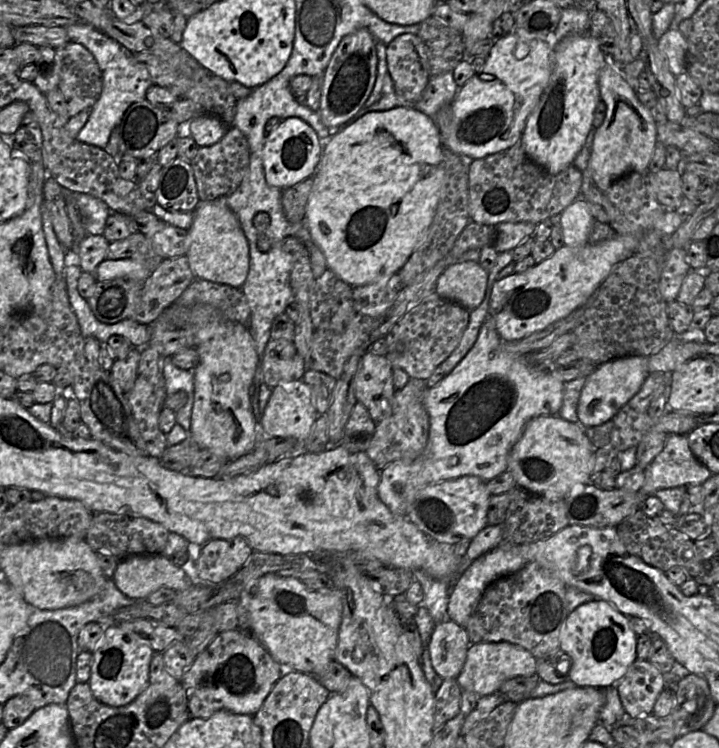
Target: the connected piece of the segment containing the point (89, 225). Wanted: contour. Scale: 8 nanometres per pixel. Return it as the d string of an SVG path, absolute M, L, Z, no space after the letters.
M67 191L75 197L87 233L102 235L106 220L111 212L107 204L101 199L88 194Z

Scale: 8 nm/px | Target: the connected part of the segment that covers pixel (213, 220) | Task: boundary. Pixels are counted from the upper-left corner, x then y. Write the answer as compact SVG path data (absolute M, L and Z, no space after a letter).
M223 199L199 201L188 232L188 259L194 279L241 289L249 270L249 245L236 215Z

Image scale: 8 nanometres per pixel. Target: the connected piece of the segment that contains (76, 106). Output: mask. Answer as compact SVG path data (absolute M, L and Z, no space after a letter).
M69 42L56 50L60 67L58 88L71 118L98 101L103 89L102 72L93 54L82 44Z

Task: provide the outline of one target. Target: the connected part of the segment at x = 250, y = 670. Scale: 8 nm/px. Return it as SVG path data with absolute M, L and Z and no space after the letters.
M228 630L220 633L200 655L196 656L179 682L186 692L188 710L192 719L208 718L219 710L254 716L277 681L291 671L293 670L277 662L251 634L240 630Z

